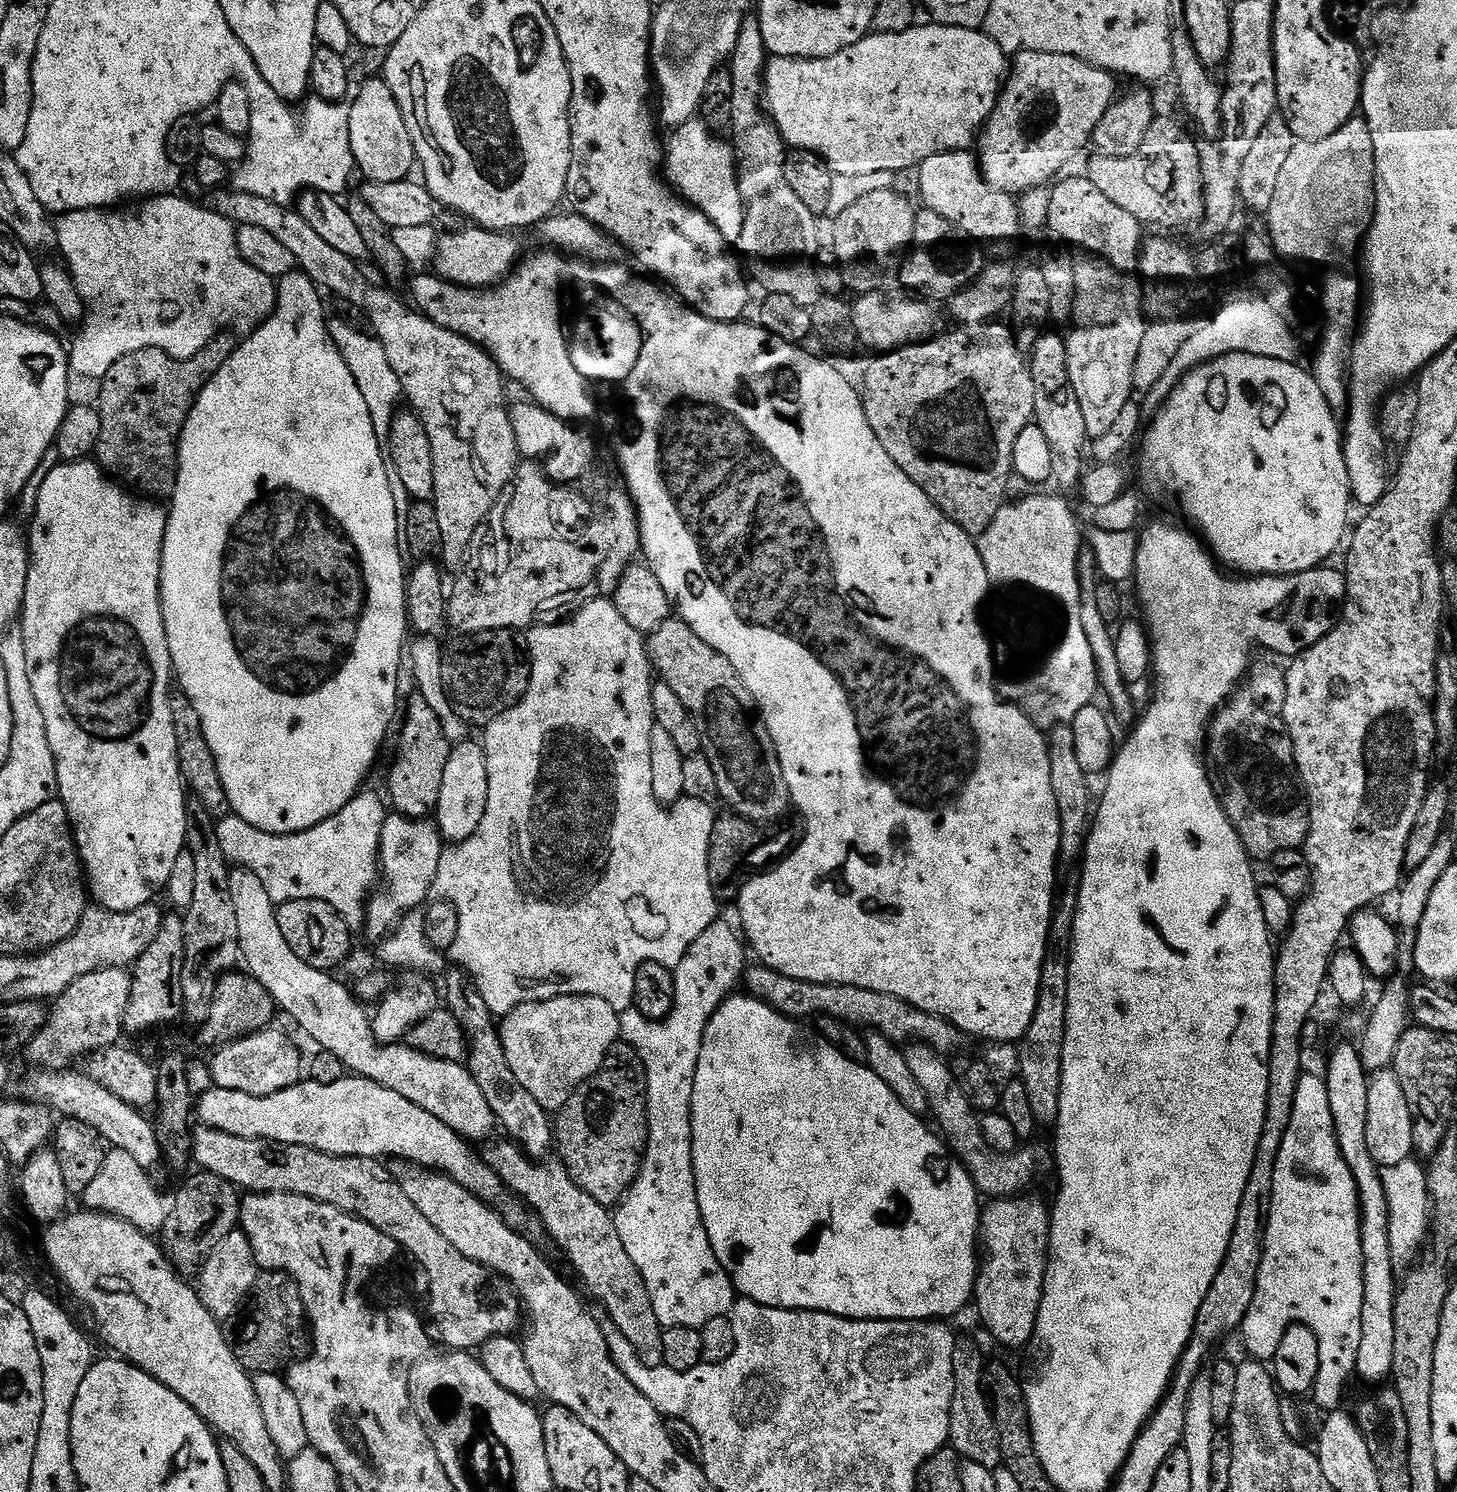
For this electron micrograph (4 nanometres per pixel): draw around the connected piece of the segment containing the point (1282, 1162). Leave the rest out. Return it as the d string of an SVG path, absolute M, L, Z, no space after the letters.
M1305 1071L1301 1075L1298 1082L1298 1088L1294 1090L1294 1106L1293 1113L1290 1114L1290 1126L1286 1126L1286 1138L1282 1138L1282 1148L1278 1150L1278 1158L1274 1162L1274 1190L1272 1191L1272 1201L1270 1202L1270 1214L1268 1215L1268 1225L1264 1231L1264 1253L1262 1254L1262 1262L1258 1270L1258 1282L1254 1290L1254 1300L1250 1302L1250 1310L1246 1314L1244 1323L1240 1325L1239 1335L1244 1335L1244 1348L1248 1351L1247 1355L1253 1360L1261 1362L1270 1362L1274 1358L1274 1354L1278 1350L1278 1342L1282 1342L1282 1338L1286 1334L1286 1330L1292 1324L1304 1324L1314 1334L1314 1338L1318 1338L1318 1378L1316 1379L1316 1387L1314 1389L1314 1397L1316 1396L1316 1404L1321 1408L1321 1413L1327 1414L1337 1411L1341 1407L1340 1404L1344 1400L1344 1387L1348 1384L1348 1379L1354 1376L1360 1362L1360 1347L1362 1346L1362 1234L1360 1233L1360 1190L1354 1182L1354 1174L1350 1170L1350 1166L1346 1166L1346 1158L1342 1154L1342 1150L1338 1150L1338 1138L1336 1137L1336 1123L1334 1122L1334 1114L1330 1114L1330 1094L1328 1093L1328 1082L1323 1075L1315 1076L1314 1073Z

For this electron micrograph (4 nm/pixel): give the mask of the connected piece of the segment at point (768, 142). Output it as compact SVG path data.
M748 14L741 24L738 40L730 57L730 71L734 82L730 143L736 154L736 182L745 202L757 200L769 190L781 187L784 163L789 153L780 132L762 107L762 77L770 53L762 42L760 21Z

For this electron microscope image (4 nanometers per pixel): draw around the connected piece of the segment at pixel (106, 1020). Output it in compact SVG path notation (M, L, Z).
M99 968L97 972L86 974L86 978L78 978L74 986L70 986L61 996L57 996L47 1013L44 1028L31 1042L32 1060L41 1064L44 1070L68 1070L73 1067L75 1060L83 1061L94 1052L110 1048L121 1043L120 1035L125 1035L124 1019L126 1006L132 993L132 976L122 968Z

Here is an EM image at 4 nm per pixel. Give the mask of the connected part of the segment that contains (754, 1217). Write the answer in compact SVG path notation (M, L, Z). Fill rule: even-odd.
M729 995L716 1008L716 1012L710 1018L710 1022L704 1031L702 1038L702 1050L698 1054L698 1066L694 1074L694 1094L692 1095L692 1174L696 1179L696 1198L698 1210L704 1223L704 1229L708 1235L708 1241L712 1247L712 1253L718 1258L720 1267L724 1273L732 1279L732 1287L743 1299L753 1300L762 1306L771 1308L789 1308L790 1310L806 1310L807 1312L825 1312L841 1316L847 1320L935 1320L943 1321L944 1316L956 1316L964 1307L969 1307L976 1291L976 1274L978 1271L978 1231L982 1200L976 1191L976 1183L972 1181L972 1175L967 1168L956 1159L950 1151L947 1143L931 1127L927 1128L918 1117L912 1113L913 1109L899 1100L894 1092L874 1074L874 1070L868 1068L867 1063L858 1060L847 1060L833 1044L826 1043L819 1035L807 1036L799 1028L797 1021L791 1016L783 1016L769 1004L757 998L748 996Z

